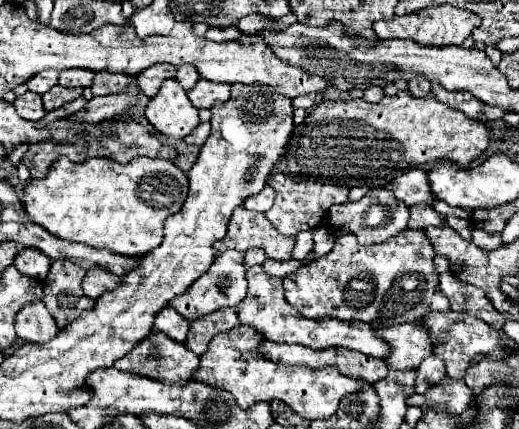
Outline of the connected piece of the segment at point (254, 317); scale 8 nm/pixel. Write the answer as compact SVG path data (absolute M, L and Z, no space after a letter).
M253 266L246 269L246 279L249 282L249 292L245 300L241 300L239 308L239 320L257 332L261 332L269 342L285 342L285 344L303 344L313 350L325 350L325 348L349 348L363 352L367 356L383 358L389 354L389 344L385 344L381 338L375 336L373 328L369 324L357 324L345 322L345 320L333 320L333 318L319 318L309 320L301 316L283 296L283 280L275 276L267 276L261 266Z

